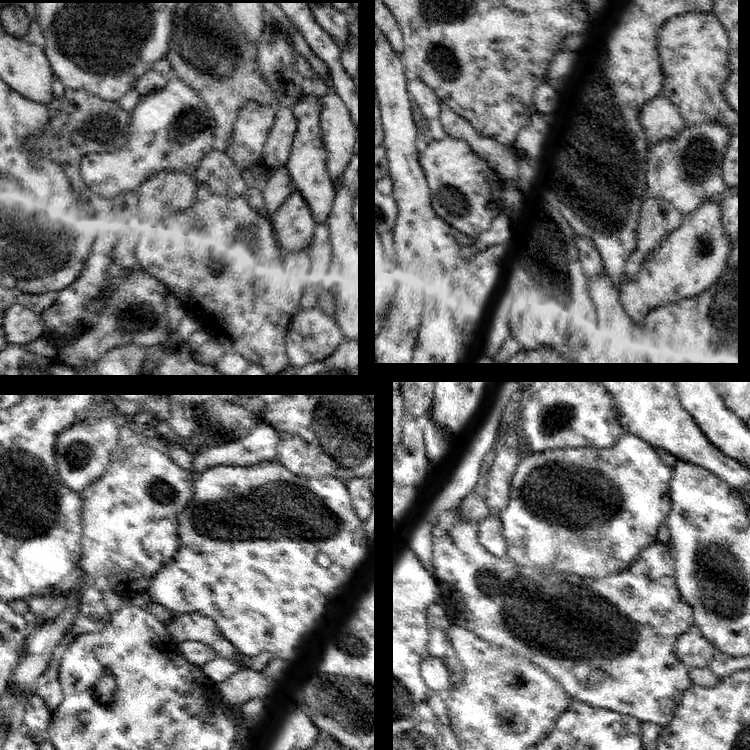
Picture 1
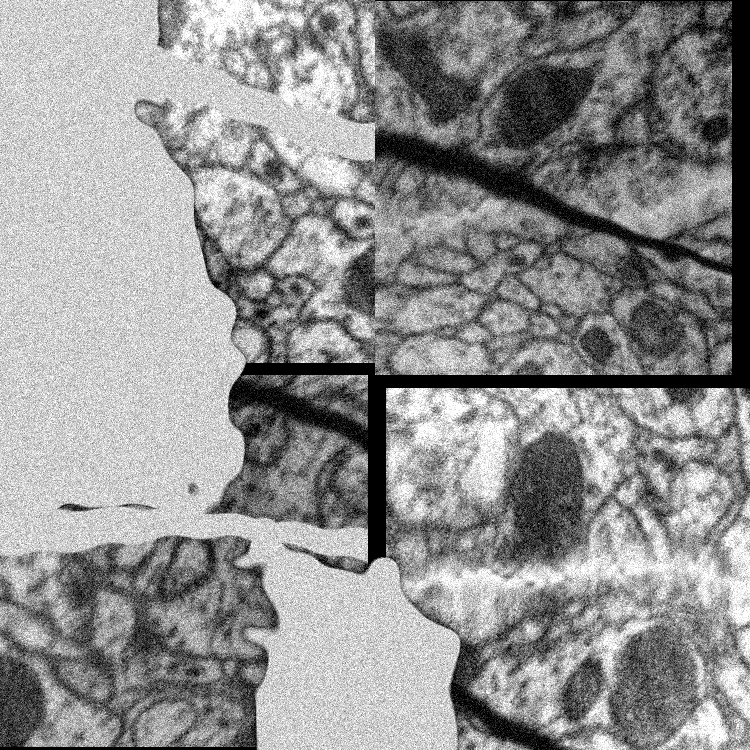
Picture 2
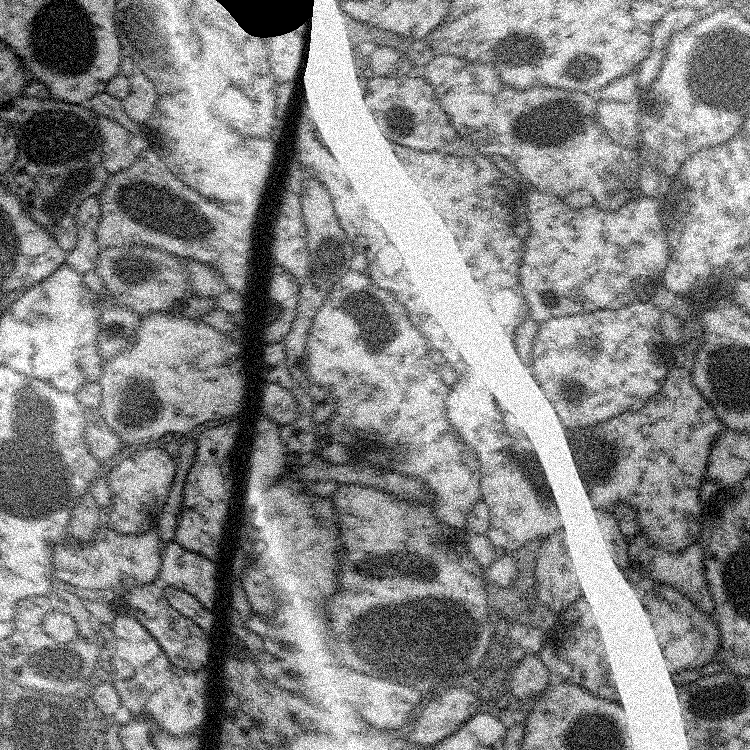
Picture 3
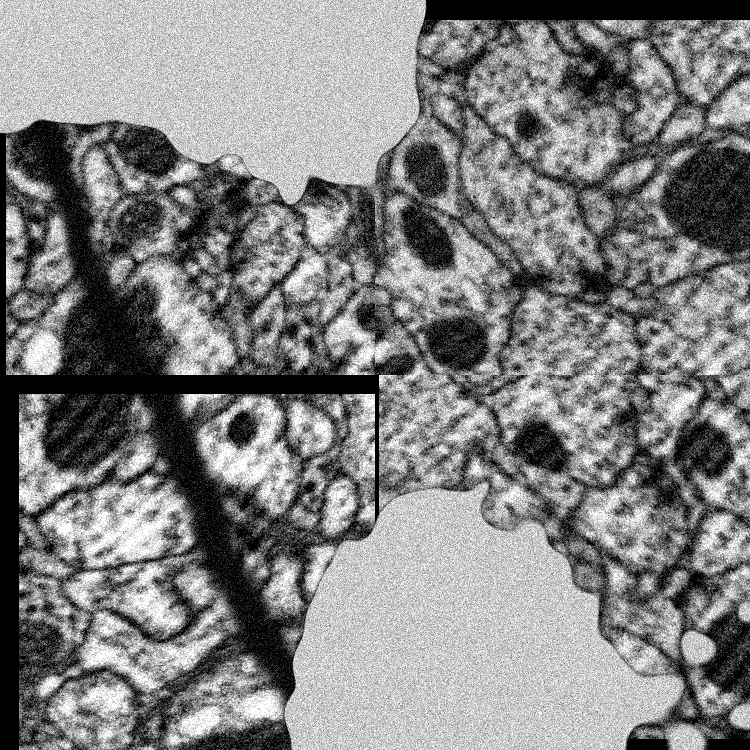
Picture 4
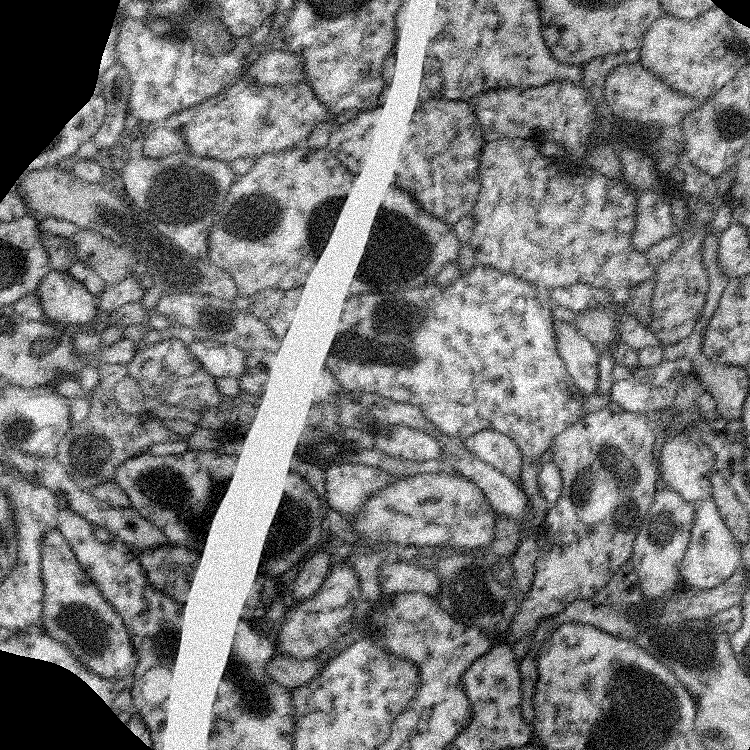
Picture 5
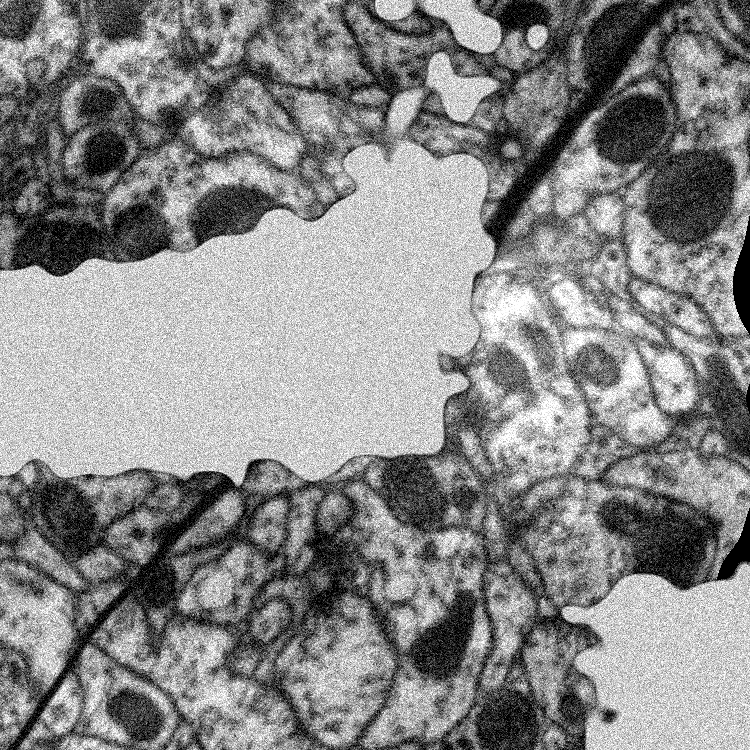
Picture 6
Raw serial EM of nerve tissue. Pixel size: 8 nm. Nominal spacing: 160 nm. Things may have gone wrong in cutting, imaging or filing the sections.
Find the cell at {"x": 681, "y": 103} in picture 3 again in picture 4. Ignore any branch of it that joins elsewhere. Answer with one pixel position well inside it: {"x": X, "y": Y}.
{"x": 702, "y": 207}

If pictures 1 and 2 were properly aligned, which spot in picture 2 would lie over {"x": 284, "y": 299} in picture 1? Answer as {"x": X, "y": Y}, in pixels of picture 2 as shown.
{"x": 581, "y": 365}

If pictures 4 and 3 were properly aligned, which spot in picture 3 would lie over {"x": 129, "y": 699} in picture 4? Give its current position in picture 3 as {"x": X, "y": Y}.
{"x": 171, "y": 721}

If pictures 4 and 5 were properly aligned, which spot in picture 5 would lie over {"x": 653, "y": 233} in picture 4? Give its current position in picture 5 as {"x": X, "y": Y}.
{"x": 350, "y": 29}

